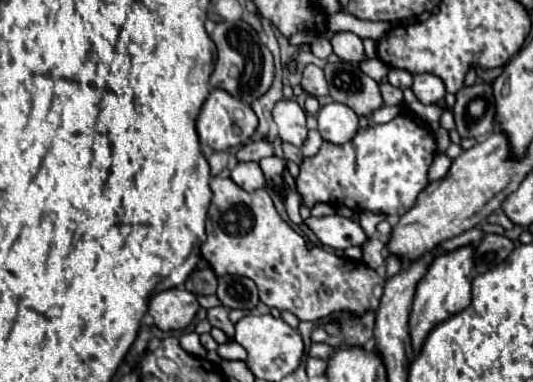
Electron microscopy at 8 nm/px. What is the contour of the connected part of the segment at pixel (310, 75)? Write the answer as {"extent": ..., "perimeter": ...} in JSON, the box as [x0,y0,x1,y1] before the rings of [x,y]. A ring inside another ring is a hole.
{"extent":[301,64,329,96],"perimeter":[[[307,64],[307,68],[303,70],[303,80],[301,80],[301,86],[303,90],[309,94],[309,96],[327,96],[329,94],[329,88],[327,88],[327,80],[323,76],[323,70],[315,64]]]}

